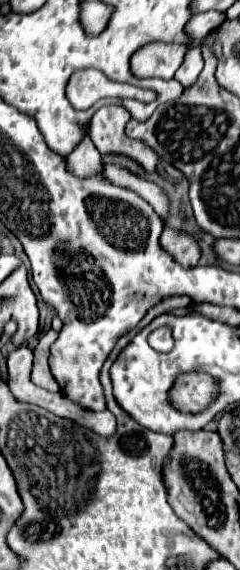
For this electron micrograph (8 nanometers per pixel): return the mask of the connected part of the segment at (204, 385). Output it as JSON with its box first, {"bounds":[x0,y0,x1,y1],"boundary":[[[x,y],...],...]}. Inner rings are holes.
{"bounds":[171,373,217,413],"boundary":[[[191,373],[191,375],[179,377],[171,393],[173,405],[189,413],[205,409],[216,397],[217,388],[214,379],[203,373]]]}

